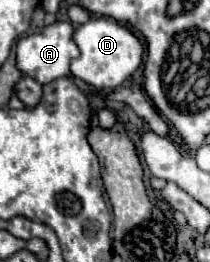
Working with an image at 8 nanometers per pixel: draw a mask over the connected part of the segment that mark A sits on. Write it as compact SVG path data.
M54 22L54 24L48 24L44 26L44 32L40 34L32 34L32 36L24 36L18 40L18 46L16 46L16 62L18 62L18 68L36 78L40 84L48 84L56 78L62 78L62 76L72 76L70 72L70 60L76 58L80 54L76 42L74 42L74 26L72 22Z

